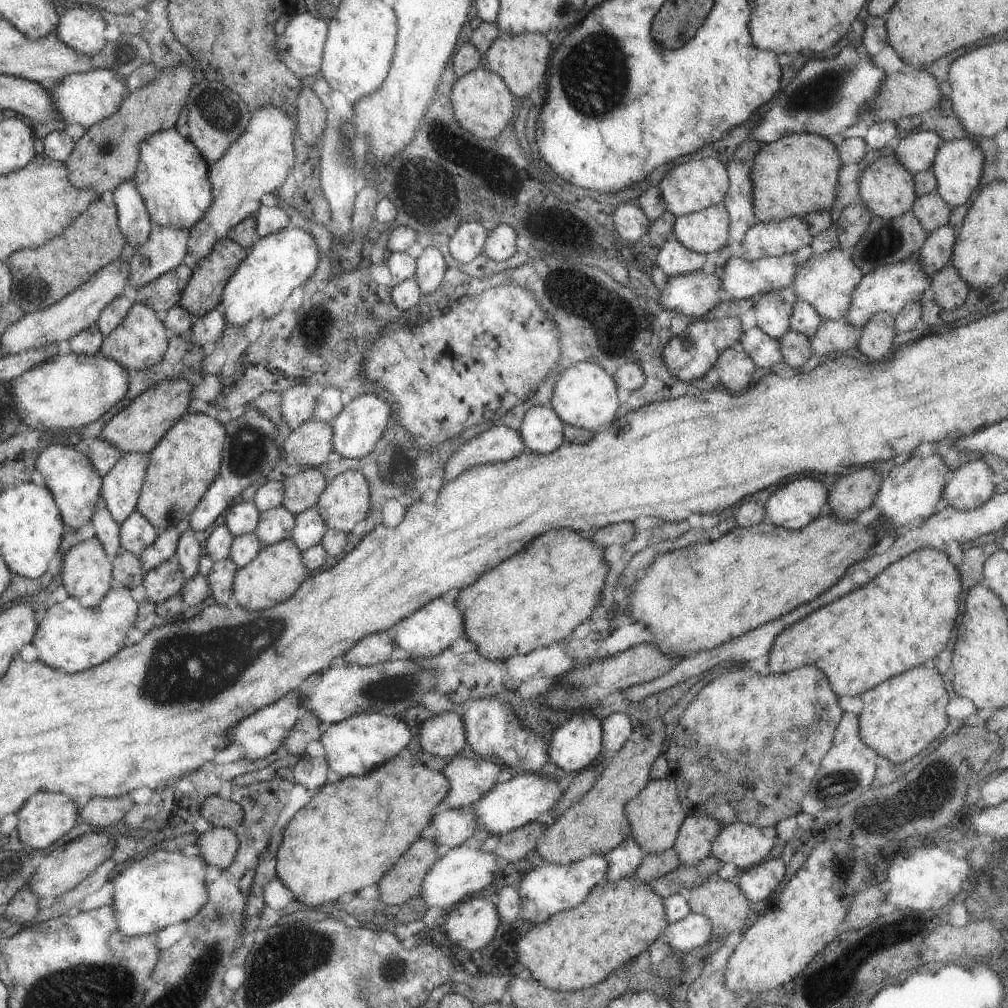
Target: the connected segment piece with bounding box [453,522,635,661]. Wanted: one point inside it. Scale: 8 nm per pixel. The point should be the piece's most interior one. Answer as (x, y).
(536, 598)

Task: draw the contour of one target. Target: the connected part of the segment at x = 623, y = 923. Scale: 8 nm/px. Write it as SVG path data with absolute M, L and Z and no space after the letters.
M633 876L596 885L574 908L534 925L517 942L517 960L539 985L559 991L585 989L644 952L668 926L663 898Z

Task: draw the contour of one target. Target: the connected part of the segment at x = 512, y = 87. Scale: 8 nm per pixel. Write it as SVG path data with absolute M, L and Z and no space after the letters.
M481 22L472 31L468 41L480 55L484 70L495 73L515 98L525 97L543 82L548 72L548 61L552 54L550 43L543 33L522 33L519 35L500 35L494 23Z

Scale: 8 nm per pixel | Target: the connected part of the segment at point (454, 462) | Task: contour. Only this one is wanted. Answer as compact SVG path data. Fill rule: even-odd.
M488 425L478 436L457 448L444 465L444 482L450 482L472 467L503 463L524 451L517 431L502 425Z

